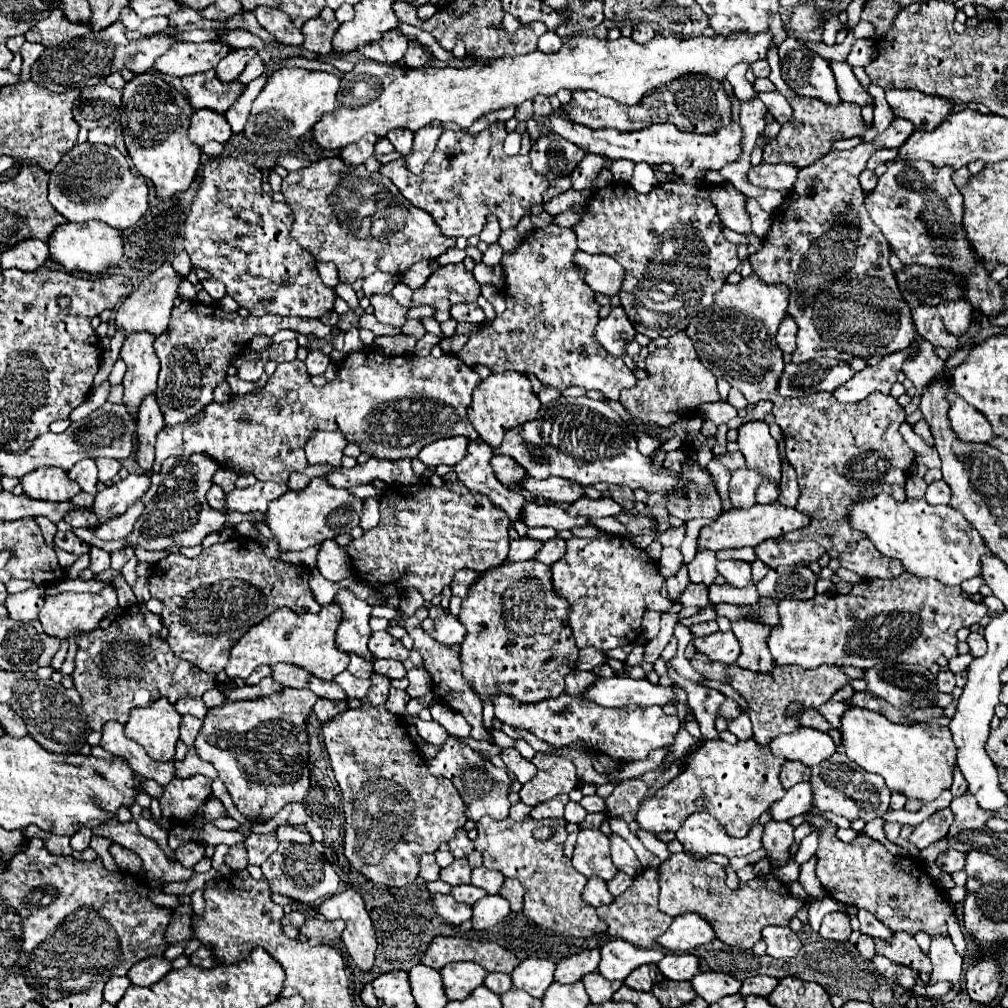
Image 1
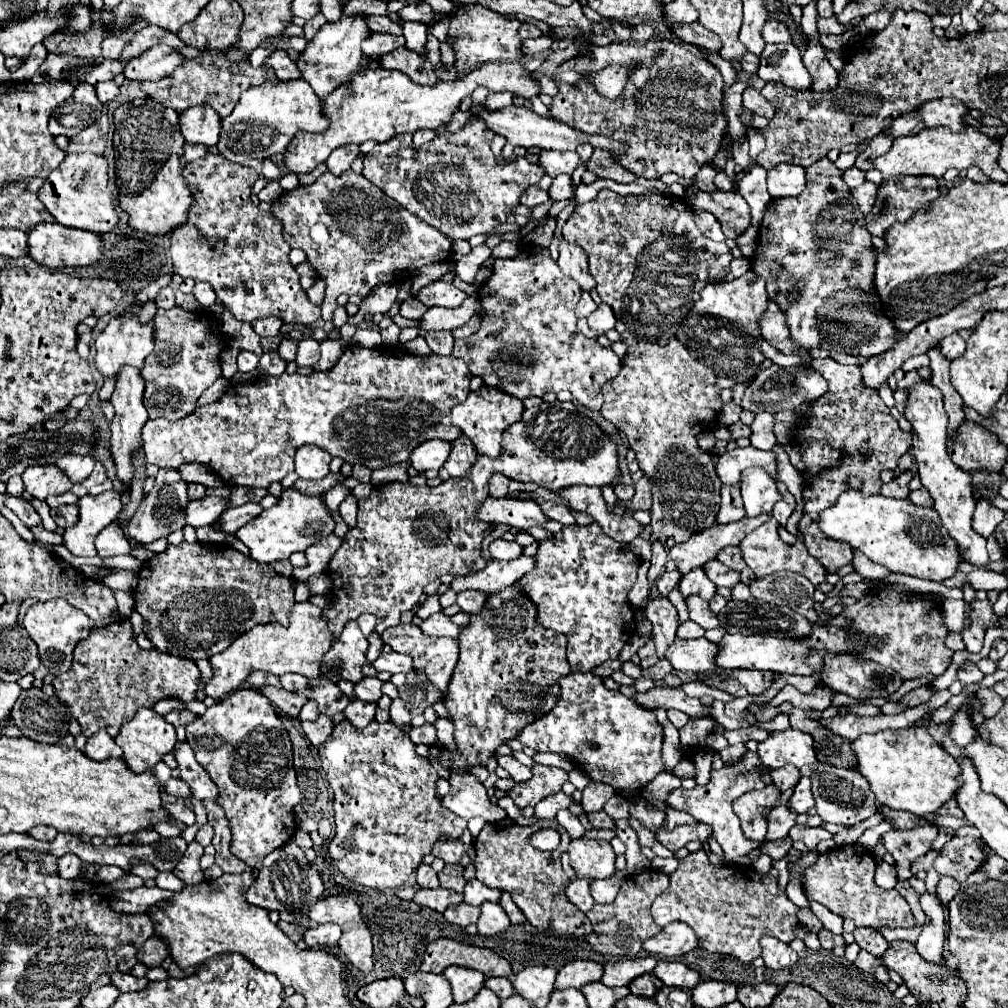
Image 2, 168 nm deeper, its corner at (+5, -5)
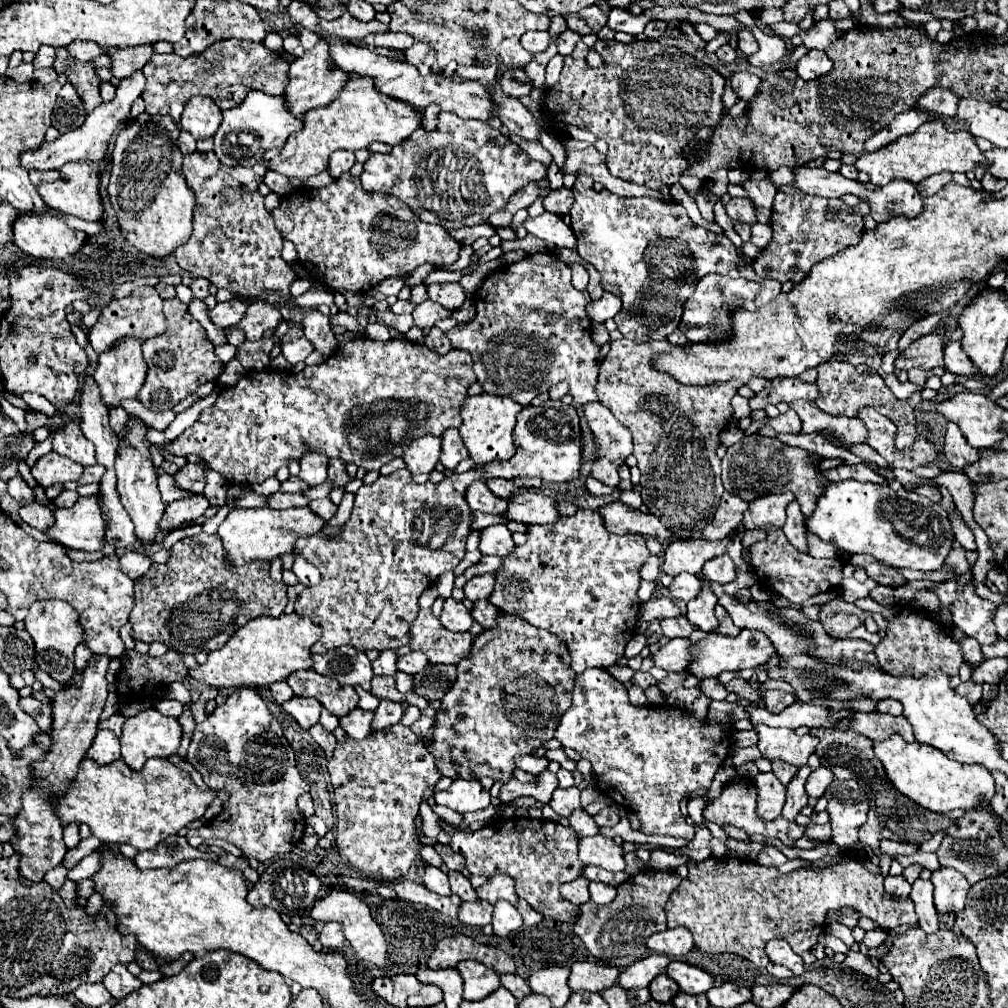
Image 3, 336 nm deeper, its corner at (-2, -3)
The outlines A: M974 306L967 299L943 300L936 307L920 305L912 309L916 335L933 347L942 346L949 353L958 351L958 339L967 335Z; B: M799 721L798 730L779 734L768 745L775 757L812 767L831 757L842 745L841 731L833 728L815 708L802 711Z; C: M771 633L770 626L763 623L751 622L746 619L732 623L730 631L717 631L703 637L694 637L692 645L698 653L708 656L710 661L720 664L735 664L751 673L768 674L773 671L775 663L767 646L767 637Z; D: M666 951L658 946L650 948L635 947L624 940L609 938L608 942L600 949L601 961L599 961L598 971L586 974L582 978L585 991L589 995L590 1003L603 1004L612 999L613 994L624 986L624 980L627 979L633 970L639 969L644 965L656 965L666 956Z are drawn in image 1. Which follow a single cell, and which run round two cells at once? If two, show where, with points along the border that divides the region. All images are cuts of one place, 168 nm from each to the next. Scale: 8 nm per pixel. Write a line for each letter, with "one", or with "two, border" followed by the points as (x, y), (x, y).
A: two, border (936, 306), (943, 327), (957, 339)
B: two, border (800, 726), (804, 725), (821, 729), (837, 746)
C: two, border (731, 630), (739, 645), (739, 653), (734, 662)
D: two, border (597, 971), (610, 980), (623, 981)

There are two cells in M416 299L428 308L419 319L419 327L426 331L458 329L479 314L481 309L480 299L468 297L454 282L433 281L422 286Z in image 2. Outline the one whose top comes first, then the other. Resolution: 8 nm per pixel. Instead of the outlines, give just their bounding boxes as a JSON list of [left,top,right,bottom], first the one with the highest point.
[[416,281,467,309],[419,296,481,331]]

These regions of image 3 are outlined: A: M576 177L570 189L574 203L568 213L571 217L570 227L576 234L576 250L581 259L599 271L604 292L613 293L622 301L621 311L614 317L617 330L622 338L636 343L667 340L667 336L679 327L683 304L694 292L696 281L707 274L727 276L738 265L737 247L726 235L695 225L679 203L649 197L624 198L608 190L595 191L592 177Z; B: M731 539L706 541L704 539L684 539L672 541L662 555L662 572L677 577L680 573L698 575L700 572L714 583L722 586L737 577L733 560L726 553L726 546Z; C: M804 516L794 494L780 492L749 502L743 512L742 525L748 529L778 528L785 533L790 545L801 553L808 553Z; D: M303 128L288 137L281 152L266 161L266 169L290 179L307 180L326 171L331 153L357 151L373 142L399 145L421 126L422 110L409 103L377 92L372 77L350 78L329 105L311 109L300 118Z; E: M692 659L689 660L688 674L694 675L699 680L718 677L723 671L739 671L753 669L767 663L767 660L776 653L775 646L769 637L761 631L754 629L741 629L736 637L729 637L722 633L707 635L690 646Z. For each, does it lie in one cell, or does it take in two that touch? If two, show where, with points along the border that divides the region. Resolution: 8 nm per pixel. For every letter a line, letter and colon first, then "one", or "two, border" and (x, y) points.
A: one
B: two, border (725, 553), (713, 556), (702, 566), (702, 571)
C: two, border (795, 500), (785, 509), (785, 521), (782, 528)
D: one
E: one

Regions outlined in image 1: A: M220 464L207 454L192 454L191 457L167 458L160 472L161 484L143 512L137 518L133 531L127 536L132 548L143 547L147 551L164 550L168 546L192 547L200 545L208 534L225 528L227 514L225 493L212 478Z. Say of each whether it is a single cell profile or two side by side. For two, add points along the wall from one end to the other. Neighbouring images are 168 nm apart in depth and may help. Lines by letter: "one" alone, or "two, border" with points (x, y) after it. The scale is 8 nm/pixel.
A: two, border (213, 482), (206, 490), (206, 501), (212, 507), (225, 511)

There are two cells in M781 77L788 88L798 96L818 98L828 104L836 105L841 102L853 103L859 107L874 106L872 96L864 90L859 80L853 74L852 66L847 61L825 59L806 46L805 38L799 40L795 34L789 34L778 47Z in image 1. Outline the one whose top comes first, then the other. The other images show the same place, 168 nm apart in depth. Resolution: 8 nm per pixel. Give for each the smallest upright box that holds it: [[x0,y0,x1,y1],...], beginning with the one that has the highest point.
[[778,34,842,104],[828,59,875,107]]

